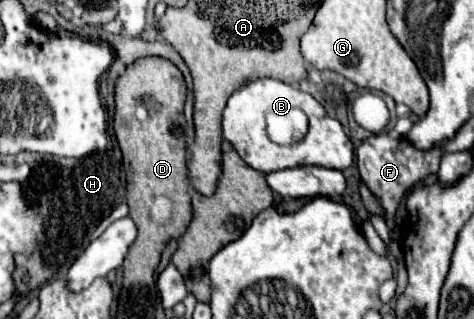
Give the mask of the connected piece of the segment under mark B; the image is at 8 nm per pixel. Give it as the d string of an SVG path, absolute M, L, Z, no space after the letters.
M277 79L251 81L229 97L223 113L223 137L249 167L261 173L301 165L343 171L353 163L353 143L343 125L329 117L309 93Z

